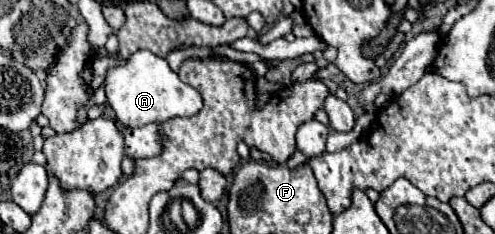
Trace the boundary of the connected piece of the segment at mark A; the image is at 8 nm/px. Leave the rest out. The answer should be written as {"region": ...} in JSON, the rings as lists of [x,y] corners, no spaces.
{"region":[[[136,51],[124,65],[110,67],[104,79],[108,105],[124,127],[144,127],[148,123],[164,123],[172,117],[190,117],[202,109],[202,95],[184,83],[166,63],[150,51]]]}

